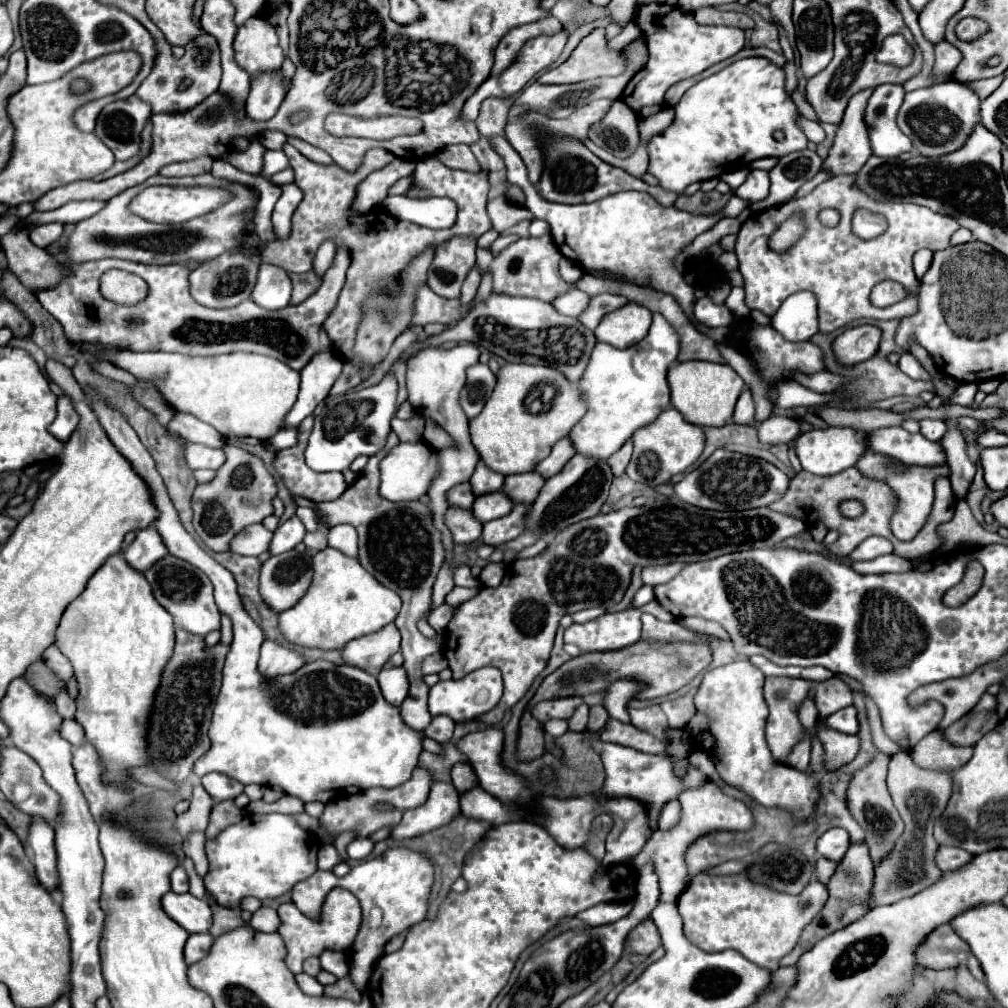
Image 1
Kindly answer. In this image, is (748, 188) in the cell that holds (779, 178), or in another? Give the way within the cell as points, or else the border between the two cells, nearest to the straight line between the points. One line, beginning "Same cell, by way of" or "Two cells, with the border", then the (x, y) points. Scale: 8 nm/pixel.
Two cells, with the border (750, 203), (762, 201), (768, 196), (770, 189), (769, 171)

